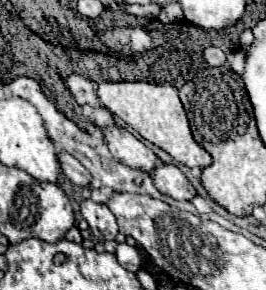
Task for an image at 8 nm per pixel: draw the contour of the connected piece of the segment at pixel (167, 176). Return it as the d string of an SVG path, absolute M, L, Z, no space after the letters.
M158 162L156 168L150 172L150 176L154 180L154 186L162 194L172 196L174 200L190 200L196 194L194 186L186 180L182 170L178 166L174 166L174 164Z

